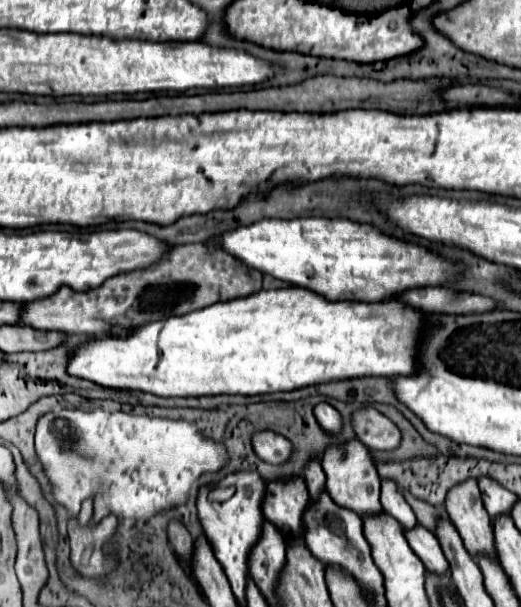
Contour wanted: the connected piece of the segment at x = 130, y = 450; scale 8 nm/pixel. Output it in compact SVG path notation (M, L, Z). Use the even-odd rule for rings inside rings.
M59 410L39 418L35 432L35 452L51 482L53 498L61 504L69 518L77 518L83 500L93 500L91 526L113 514L119 520L147 524L153 516L167 508L177 508L187 502L191 484L205 472L219 472L229 462L229 452L223 442L207 438L199 426L185 420L133 416L127 412L107 410Z

